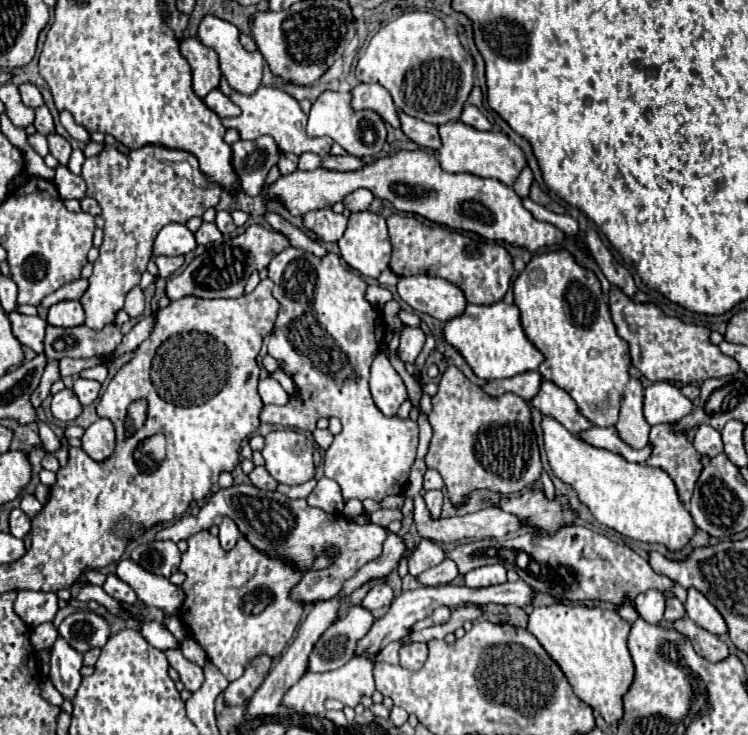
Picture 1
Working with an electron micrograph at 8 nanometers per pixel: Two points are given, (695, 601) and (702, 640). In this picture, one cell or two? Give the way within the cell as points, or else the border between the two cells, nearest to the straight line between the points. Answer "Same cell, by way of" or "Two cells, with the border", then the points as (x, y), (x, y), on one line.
Two cells, with the border (686, 616), (692, 619), (699, 627), (705, 629), (705, 631), (719, 636)

